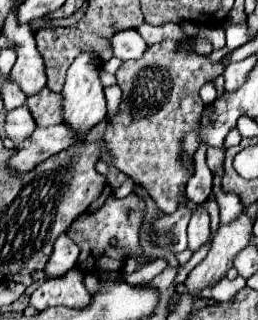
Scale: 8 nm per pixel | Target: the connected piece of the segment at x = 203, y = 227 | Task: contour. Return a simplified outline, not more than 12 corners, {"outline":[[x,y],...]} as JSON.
{"outline":[[204,207],[192,212],[187,227],[188,249],[193,253],[211,235]]}

